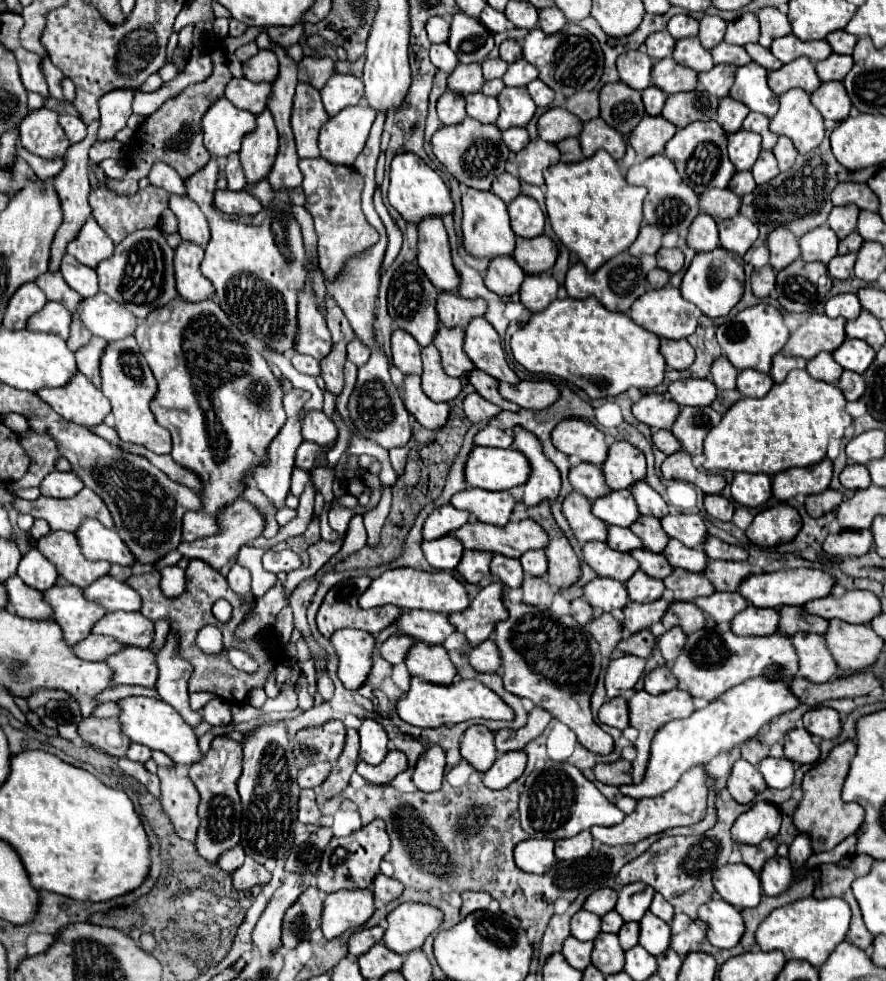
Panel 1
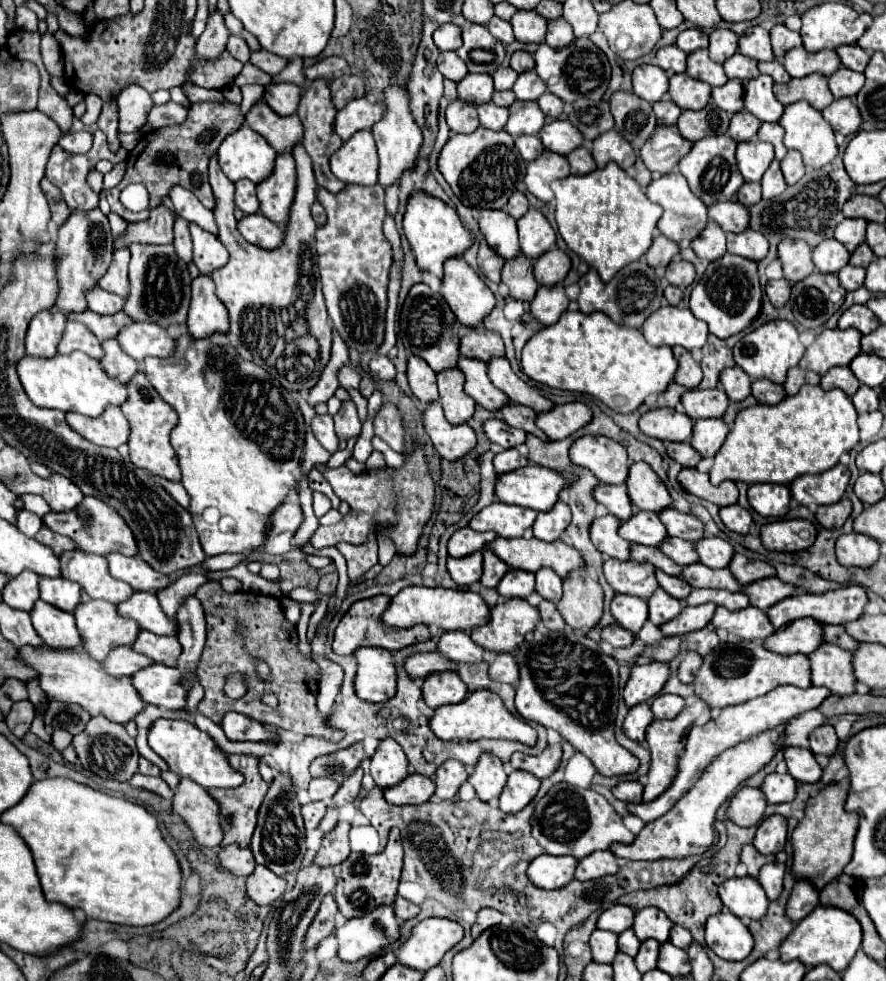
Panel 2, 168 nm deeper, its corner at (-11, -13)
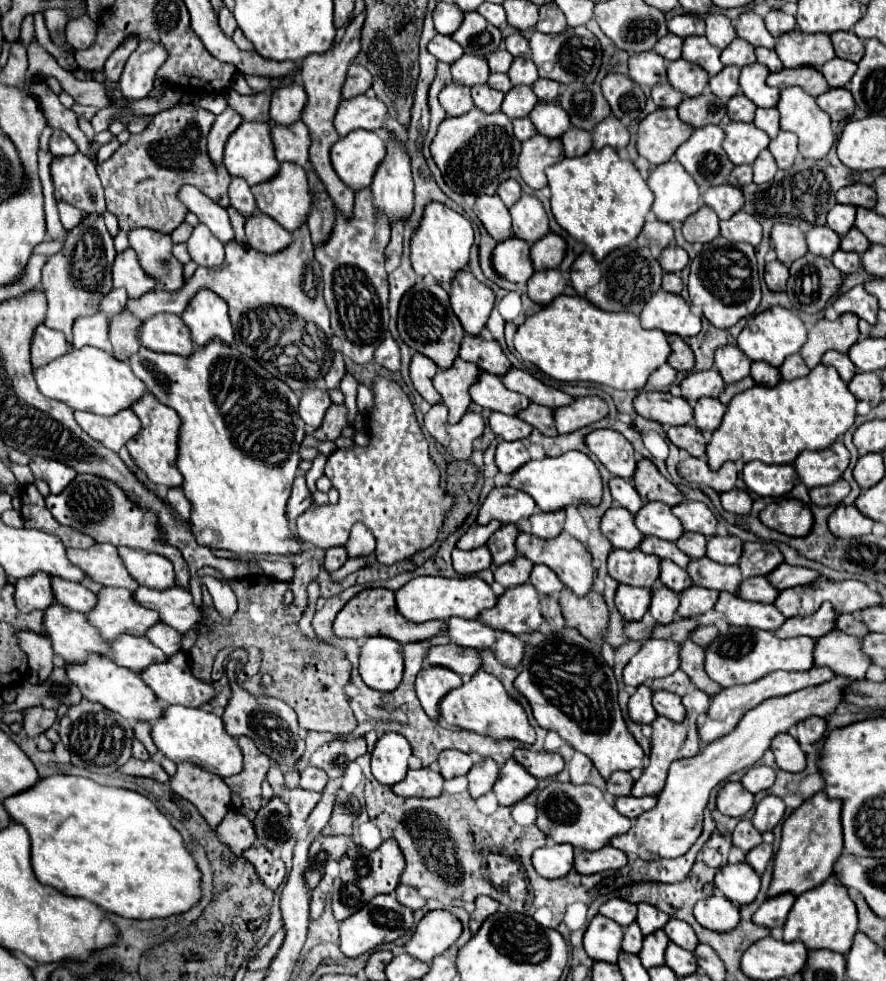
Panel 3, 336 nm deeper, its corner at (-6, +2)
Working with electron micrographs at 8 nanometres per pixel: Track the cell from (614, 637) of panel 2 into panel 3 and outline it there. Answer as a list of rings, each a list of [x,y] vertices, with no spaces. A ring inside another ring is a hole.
[[[627,622],[627,636],[631,636],[631,640],[649,640],[651,628],[643,622]]]

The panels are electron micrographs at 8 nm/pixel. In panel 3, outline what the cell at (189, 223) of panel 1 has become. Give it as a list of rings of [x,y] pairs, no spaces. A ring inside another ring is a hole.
[[[199,224],[193,230],[191,238],[187,240],[187,250],[189,250],[193,262],[197,262],[199,266],[205,266],[205,268],[221,266],[225,260],[223,244],[207,230],[205,224]]]

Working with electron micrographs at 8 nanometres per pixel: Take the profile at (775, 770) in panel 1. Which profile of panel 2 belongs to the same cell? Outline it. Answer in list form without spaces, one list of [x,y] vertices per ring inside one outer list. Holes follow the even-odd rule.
[[[770,773],[764,783],[760,785],[762,793],[766,795],[768,803],[790,803],[796,799],[796,789],[798,783],[792,775],[778,775],[778,773]]]

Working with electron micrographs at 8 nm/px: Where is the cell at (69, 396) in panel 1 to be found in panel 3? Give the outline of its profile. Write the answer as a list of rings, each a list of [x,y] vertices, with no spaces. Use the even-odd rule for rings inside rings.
[[[77,410],[75,420],[93,440],[101,442],[113,452],[119,452],[127,444],[127,440],[137,436],[137,432],[141,430],[141,422],[131,410],[119,412],[119,416],[109,418]]]

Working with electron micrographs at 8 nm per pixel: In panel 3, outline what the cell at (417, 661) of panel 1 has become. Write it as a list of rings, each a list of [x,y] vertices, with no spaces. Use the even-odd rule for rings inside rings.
[[[427,666],[417,674],[417,682],[415,682],[417,696],[431,720],[439,720],[441,698],[453,688],[459,688],[461,684],[463,680],[459,674],[447,672],[447,668],[439,668],[439,666]]]

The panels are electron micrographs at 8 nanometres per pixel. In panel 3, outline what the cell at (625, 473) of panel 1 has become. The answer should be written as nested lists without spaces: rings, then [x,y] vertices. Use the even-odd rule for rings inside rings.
[[[643,458],[637,464],[637,472],[633,476],[633,484],[635,484],[639,496],[645,502],[657,500],[657,502],[663,502],[667,506],[675,506],[675,504],[681,504],[685,500],[685,496],[681,494],[681,490],[675,484],[671,484],[657,470],[657,466],[651,460],[647,460],[647,458]]]

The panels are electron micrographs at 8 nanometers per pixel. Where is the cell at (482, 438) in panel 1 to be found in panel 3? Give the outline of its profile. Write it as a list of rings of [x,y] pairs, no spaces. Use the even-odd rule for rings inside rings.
[[[499,442],[497,446],[497,454],[495,454],[495,462],[497,462],[497,468],[511,476],[515,470],[519,470],[523,464],[527,464],[531,460],[529,452],[527,452],[527,446],[525,442]]]

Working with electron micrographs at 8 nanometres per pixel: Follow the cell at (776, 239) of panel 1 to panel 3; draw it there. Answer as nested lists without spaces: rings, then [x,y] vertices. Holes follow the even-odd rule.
[[[775,224],[771,230],[771,242],[777,252],[777,260],[785,266],[791,266],[793,260],[807,254],[805,234],[793,224]]]

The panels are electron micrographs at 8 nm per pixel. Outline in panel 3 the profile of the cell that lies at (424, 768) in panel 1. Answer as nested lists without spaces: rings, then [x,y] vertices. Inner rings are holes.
[[[447,750],[447,752],[439,754],[439,768],[441,768],[441,776],[445,780],[467,774],[473,764],[475,764],[473,758],[459,750]]]

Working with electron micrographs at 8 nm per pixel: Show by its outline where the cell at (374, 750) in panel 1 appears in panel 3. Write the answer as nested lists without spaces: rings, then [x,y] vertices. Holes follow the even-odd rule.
[[[395,732],[381,736],[371,754],[371,770],[375,780],[385,786],[401,782],[409,770],[407,768],[409,756],[411,756],[411,746],[403,736]]]

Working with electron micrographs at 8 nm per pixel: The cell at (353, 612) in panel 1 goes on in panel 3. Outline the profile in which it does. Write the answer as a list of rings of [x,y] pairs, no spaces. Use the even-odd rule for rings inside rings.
[[[371,588],[371,590],[359,592],[355,598],[351,598],[343,606],[343,610],[337,614],[337,618],[333,622],[333,632],[335,632],[335,636],[341,636],[341,638],[361,640],[361,638],[369,638],[369,636],[387,636],[401,644],[409,644],[409,642],[431,640],[431,638],[439,636],[441,632],[447,632],[447,622],[431,620],[427,624],[411,624],[409,620],[405,620],[399,614],[399,610],[395,606],[395,592]]]

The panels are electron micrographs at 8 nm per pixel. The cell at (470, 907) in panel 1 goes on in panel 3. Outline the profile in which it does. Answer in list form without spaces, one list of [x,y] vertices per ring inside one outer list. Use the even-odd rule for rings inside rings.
[[[479,896],[479,898],[475,900],[475,910],[473,910],[471,922],[469,922],[471,932],[475,934],[475,932],[481,928],[481,924],[483,924],[491,914],[497,912],[497,908],[499,908],[499,902],[497,902],[497,900],[487,898],[487,896]]]

